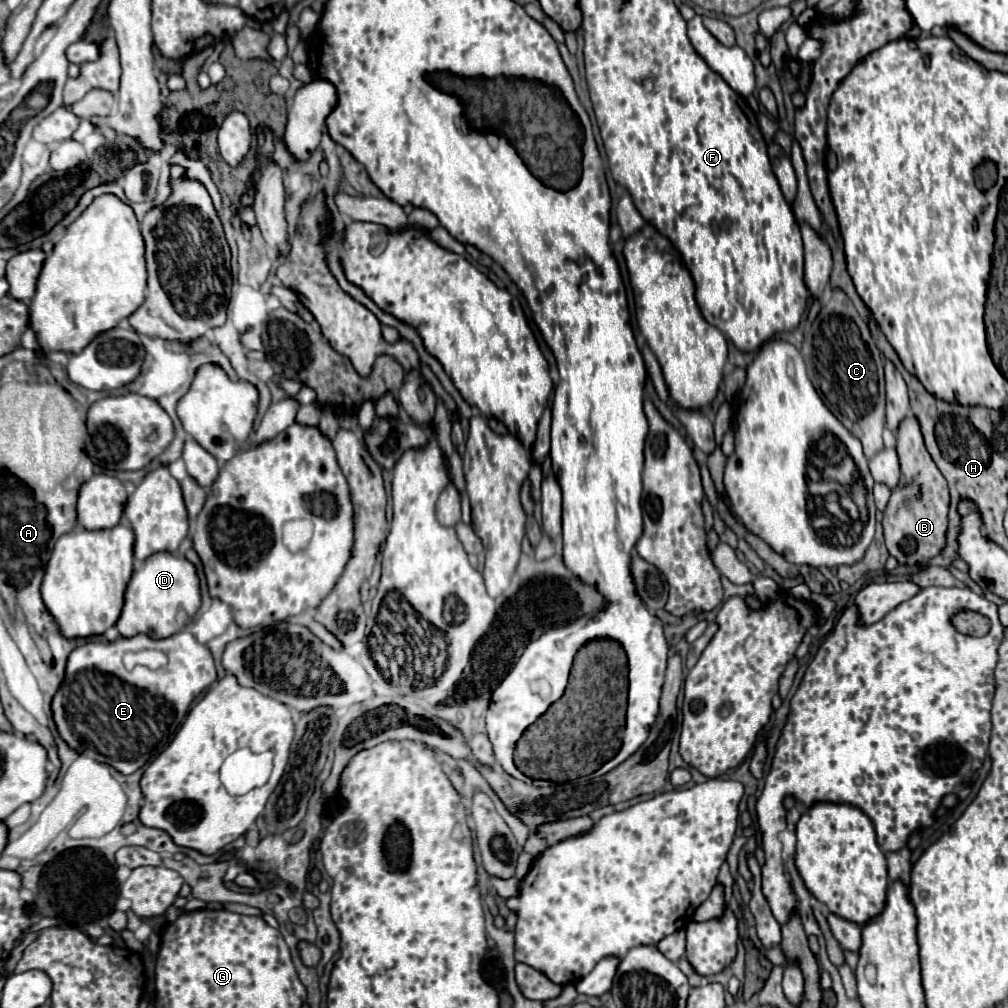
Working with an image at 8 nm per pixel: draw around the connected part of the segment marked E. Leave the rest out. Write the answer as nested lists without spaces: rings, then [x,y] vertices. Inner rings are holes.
[[[188,631],[174,633],[166,639],[154,639],[150,635],[134,635],[134,637],[120,637],[112,643],[86,643],[82,647],[76,647],[68,655],[66,675],[52,699],[52,717],[56,723],[56,729],[60,737],[80,755],[90,757],[98,763],[106,763],[114,767],[122,775],[132,775],[140,767],[152,763],[174,739],[176,731],[184,723],[184,717],[190,709],[190,703],[216,681],[216,667],[212,653],[206,645],[198,643],[194,635]],[[148,643],[156,643],[158,649],[162,649],[168,655],[168,665],[160,667],[156,671],[148,667],[134,667],[132,671],[126,671],[122,665],[122,655],[126,651],[140,651],[148,649]],[[88,691],[96,691],[96,699],[88,697]]]

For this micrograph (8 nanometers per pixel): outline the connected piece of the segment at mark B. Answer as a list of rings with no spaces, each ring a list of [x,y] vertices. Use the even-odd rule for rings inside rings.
[[[906,417],[898,427],[898,457],[902,467],[900,485],[892,491],[888,507],[884,511],[884,539],[886,549],[900,565],[916,565],[930,561],[932,557],[940,555],[946,547],[946,531],[948,531],[948,509],[950,509],[950,495],[948,485],[938,467],[934,465],[932,457],[928,455],[922,433],[918,429],[918,421],[914,417]],[[904,499],[912,501],[912,509],[904,507]]]

